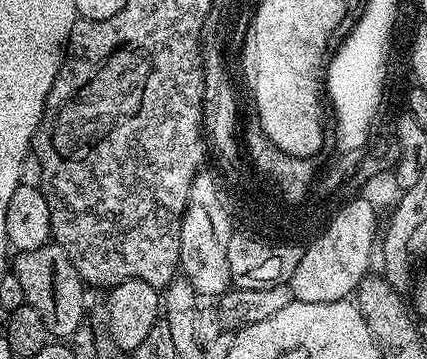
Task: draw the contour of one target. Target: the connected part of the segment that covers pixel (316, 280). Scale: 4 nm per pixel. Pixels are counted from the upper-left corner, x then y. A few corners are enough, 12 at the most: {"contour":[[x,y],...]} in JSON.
{"contour":[[345,202],[306,244],[301,303],[341,303],[369,273],[375,207]]}

